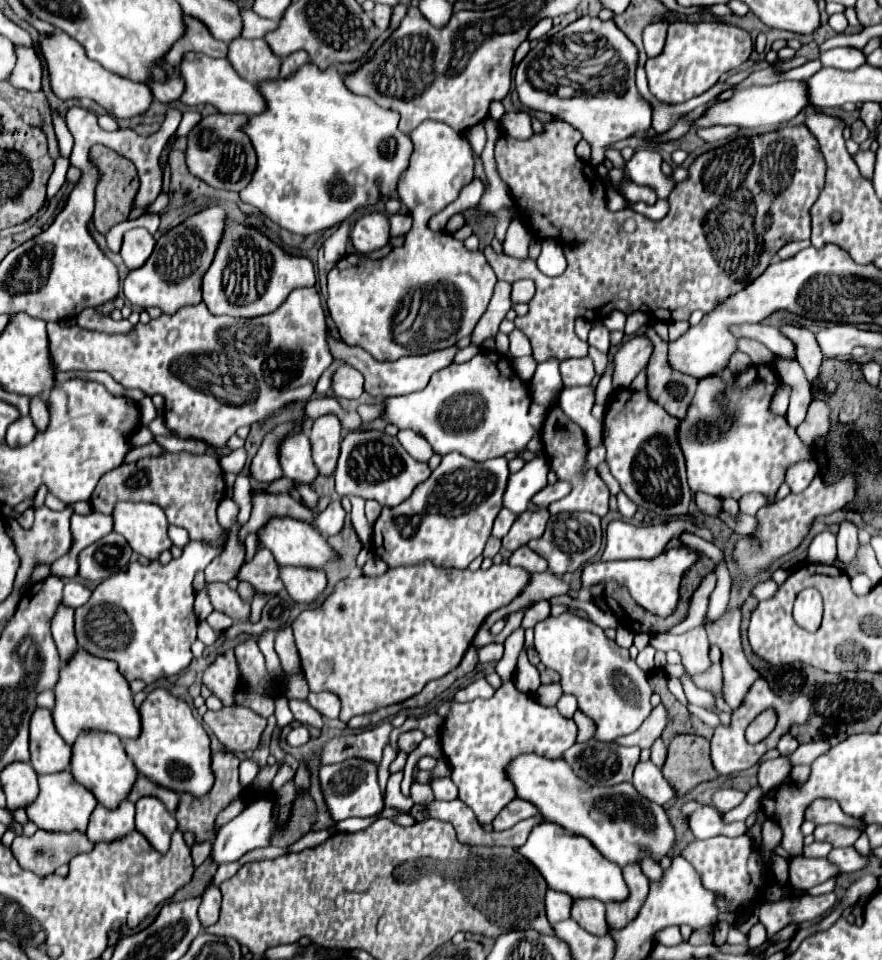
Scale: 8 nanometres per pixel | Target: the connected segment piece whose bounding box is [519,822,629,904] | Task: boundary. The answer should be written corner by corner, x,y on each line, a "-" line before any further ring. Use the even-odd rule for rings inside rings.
545,822
539,828
533,828
533,836
529,836
529,840
519,848
519,854
523,854
533,866
537,866
537,870
541,870
551,890
565,892
573,898
595,898
603,904
623,902
629,896
621,868
605,860
601,852
597,852
597,848
589,844
589,840
571,834
559,824

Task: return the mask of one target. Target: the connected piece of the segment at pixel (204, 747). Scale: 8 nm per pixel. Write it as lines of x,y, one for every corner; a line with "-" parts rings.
155,688
145,698
139,712
141,712
141,720
143,720
141,722
143,724
141,736
137,740
127,740
125,742
125,752
135,762
135,768
141,774
145,774
149,780
153,780
155,784
159,784
167,790
173,790
179,796
181,794
191,794
193,798
203,798
215,784
215,774
211,770
211,740
209,740
207,732
203,730
203,726
193,718
191,708
183,700
171,696
167,690

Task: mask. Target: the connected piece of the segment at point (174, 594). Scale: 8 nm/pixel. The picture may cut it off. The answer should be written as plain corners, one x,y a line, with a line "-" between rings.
227,540
219,546
191,542
185,546
183,556
169,564
161,564
159,560
147,566
133,562
125,572
105,578
105,582
93,590
89,602
75,610
79,648
85,648
97,658
115,660
127,682
139,678
145,684
151,684
185,670
193,660
191,644
197,638
199,626
199,618
193,610
193,578
199,570
207,568
213,558
223,554
225,544

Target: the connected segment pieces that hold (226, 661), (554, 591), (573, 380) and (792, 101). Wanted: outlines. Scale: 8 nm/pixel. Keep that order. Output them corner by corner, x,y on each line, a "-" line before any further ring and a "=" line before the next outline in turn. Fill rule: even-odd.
233,652
217,656
215,662
203,672
203,684
223,700
225,706
233,706
233,694
239,690
239,668
=
551,572
533,574
533,576
529,578
529,584
525,586
525,590
523,590
509,606
499,608
497,612
491,612
491,614
485,618
483,628
489,630
497,620
507,618
509,614
513,614
513,612
519,610
519,608
527,608
527,606
531,606
531,604
537,602
537,600
549,600
549,598
553,598
553,596
567,594
567,592
569,592
569,586
567,586
563,580
559,580
555,574
551,574
=
589,356
567,358
567,360
561,362
561,376
563,376
563,386
565,388
587,386
595,376
593,360
=
777,82
771,86
759,86
759,88
749,88
735,92
731,100
721,102
707,110
703,118
697,120
695,126
713,126
713,124
735,124
735,126
745,126
745,128
757,128
757,126
781,126
795,118
803,108
805,108
805,88
801,88
801,82

